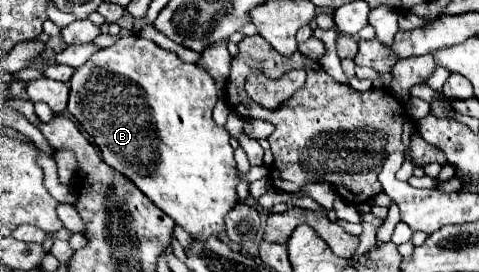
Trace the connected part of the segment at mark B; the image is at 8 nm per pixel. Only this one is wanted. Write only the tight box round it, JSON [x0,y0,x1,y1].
[67,37,269,239]

